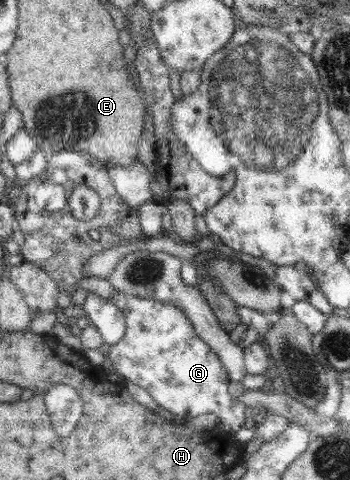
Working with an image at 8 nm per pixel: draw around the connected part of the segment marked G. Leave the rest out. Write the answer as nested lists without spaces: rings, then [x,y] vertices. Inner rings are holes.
[[[115,292],[112,299],[114,305],[123,313],[126,322],[126,331],[123,338],[109,347],[107,356],[112,362],[115,372],[122,381],[133,382],[149,392],[151,398],[165,410],[183,417],[199,416],[199,414],[215,414],[220,417],[221,424],[218,431],[233,436],[246,422],[249,409],[231,395],[227,389],[230,380],[227,371],[223,368],[219,357],[210,349],[210,346],[196,333],[189,319],[183,311],[168,302],[142,299]]]

